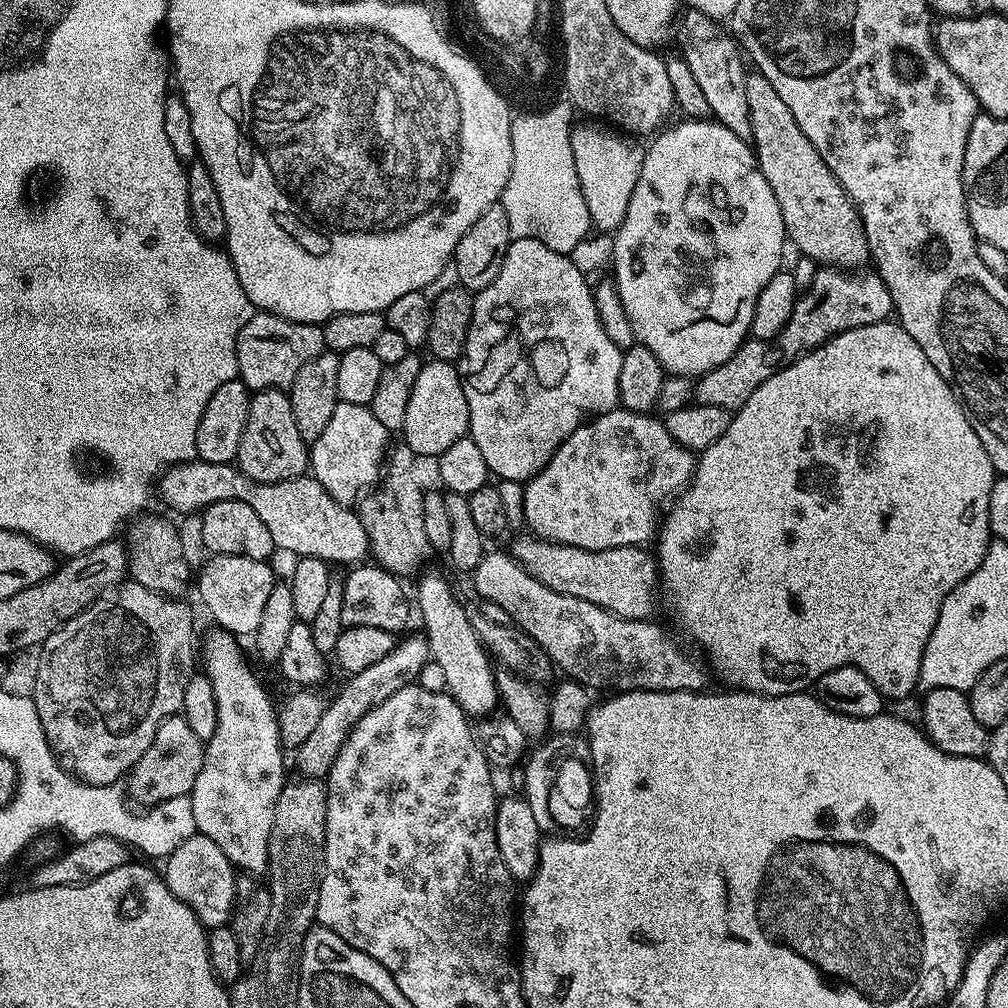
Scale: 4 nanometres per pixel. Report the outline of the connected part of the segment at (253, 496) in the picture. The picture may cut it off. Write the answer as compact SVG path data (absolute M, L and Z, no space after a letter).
M197 458L165 468L159 477L158 488L159 484L161 498L176 512L199 513L214 502L246 502L246 506L262 518L266 530L270 530L270 538L274 538L281 553L293 552L296 558L322 558L332 566L356 566L369 555L366 530L359 515L351 507L330 498L328 491L311 475L263 484L242 474L235 463L207 464Z

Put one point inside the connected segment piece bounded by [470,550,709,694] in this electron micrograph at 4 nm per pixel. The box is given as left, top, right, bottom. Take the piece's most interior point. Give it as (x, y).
(597, 649)

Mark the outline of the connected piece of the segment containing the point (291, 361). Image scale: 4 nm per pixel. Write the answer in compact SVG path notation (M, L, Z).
M257 311L242 326L236 339L236 371L238 378L253 393L264 392L268 388L291 389L294 374L325 351L324 330L319 324L299 324L284 320L269 312Z

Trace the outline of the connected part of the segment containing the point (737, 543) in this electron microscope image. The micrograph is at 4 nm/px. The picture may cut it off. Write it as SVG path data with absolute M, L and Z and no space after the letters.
M885 322L875 324L874 326L862 326L854 330L838 332L829 338L825 344L820 344L816 348L805 351L803 356L799 356L790 366L778 370L774 378L766 378L754 394L750 394L742 407L737 408L730 426L726 426L726 434L714 442L714 446L707 448L705 452L699 453L696 462L696 471L692 473L692 482L687 489L675 497L674 503L667 509L668 517L663 517L662 532L664 528L664 537L660 540L660 556L658 552L658 572L662 577L662 588L668 591L668 596L672 599L672 612L676 615L676 620L708 651L706 660L709 665L725 680L725 685L731 686L736 690L745 692L759 692L762 696L785 696L791 692L802 692L811 689L824 675L829 674L832 670L838 670L839 667L852 665L862 672L866 678L873 683L874 687L880 691L883 699L904 700L912 691L917 691L920 682L920 667L922 666L922 654L926 650L926 642L930 642L930 634L934 630L934 622L938 622L938 614L942 610L942 602L962 582L973 572L978 570L982 558L986 554L990 543L990 529L988 519L990 518L990 490L994 486L998 473L994 465L990 462L990 454L986 454L986 446L974 434L974 426L966 418L964 408L956 401L956 395L950 390L950 386L934 370L930 358L906 334L906 330L900 327L896 322Z

